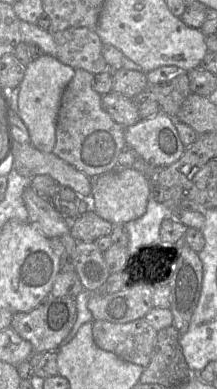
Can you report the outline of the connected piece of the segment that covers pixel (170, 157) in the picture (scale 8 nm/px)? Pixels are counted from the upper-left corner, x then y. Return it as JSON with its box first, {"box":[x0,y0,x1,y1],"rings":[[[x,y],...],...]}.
{"box":[124,112,185,167],"rings":[[[162,112],[125,128],[124,137],[126,146],[134,149],[150,167],[169,166],[185,151],[175,128],[175,118]]]}

